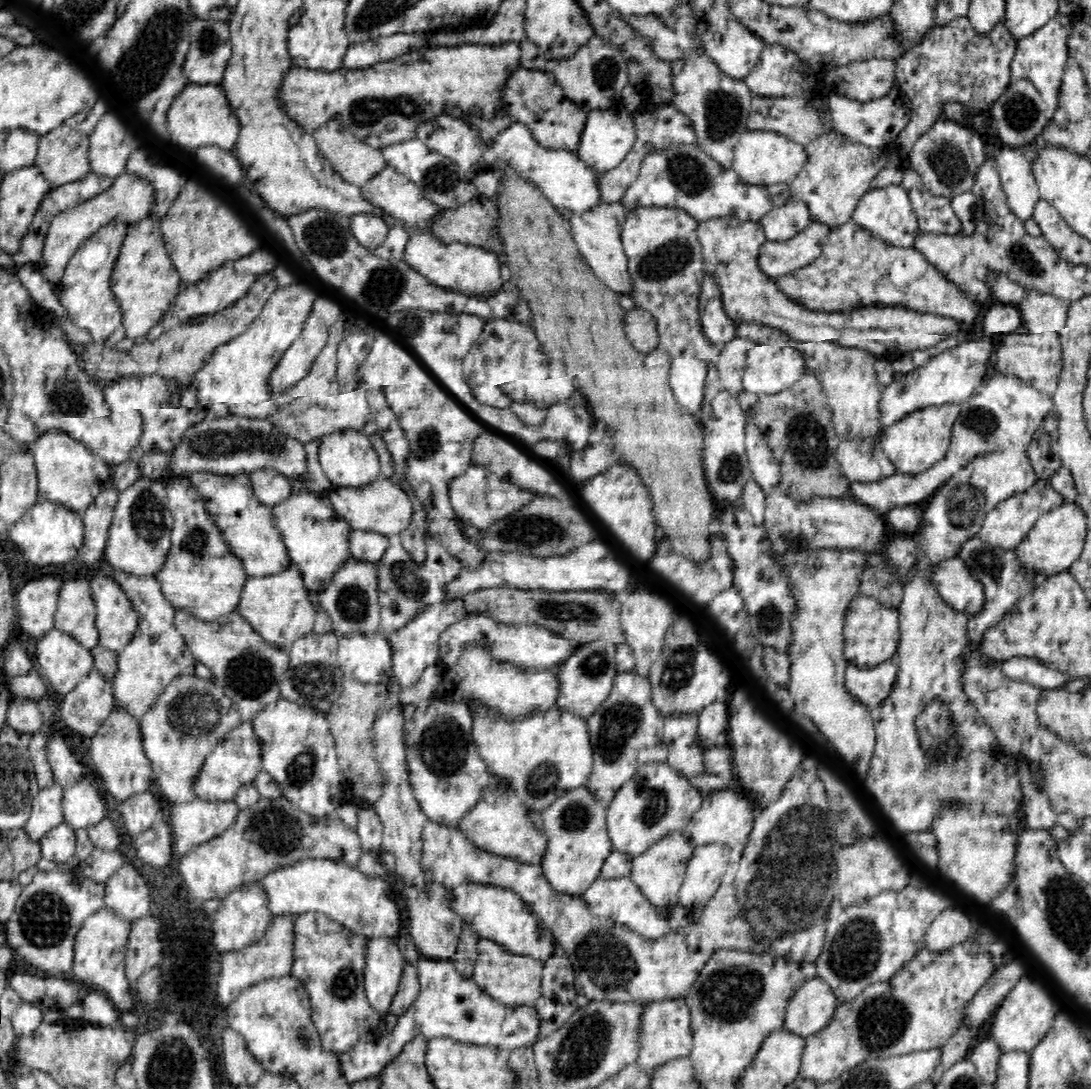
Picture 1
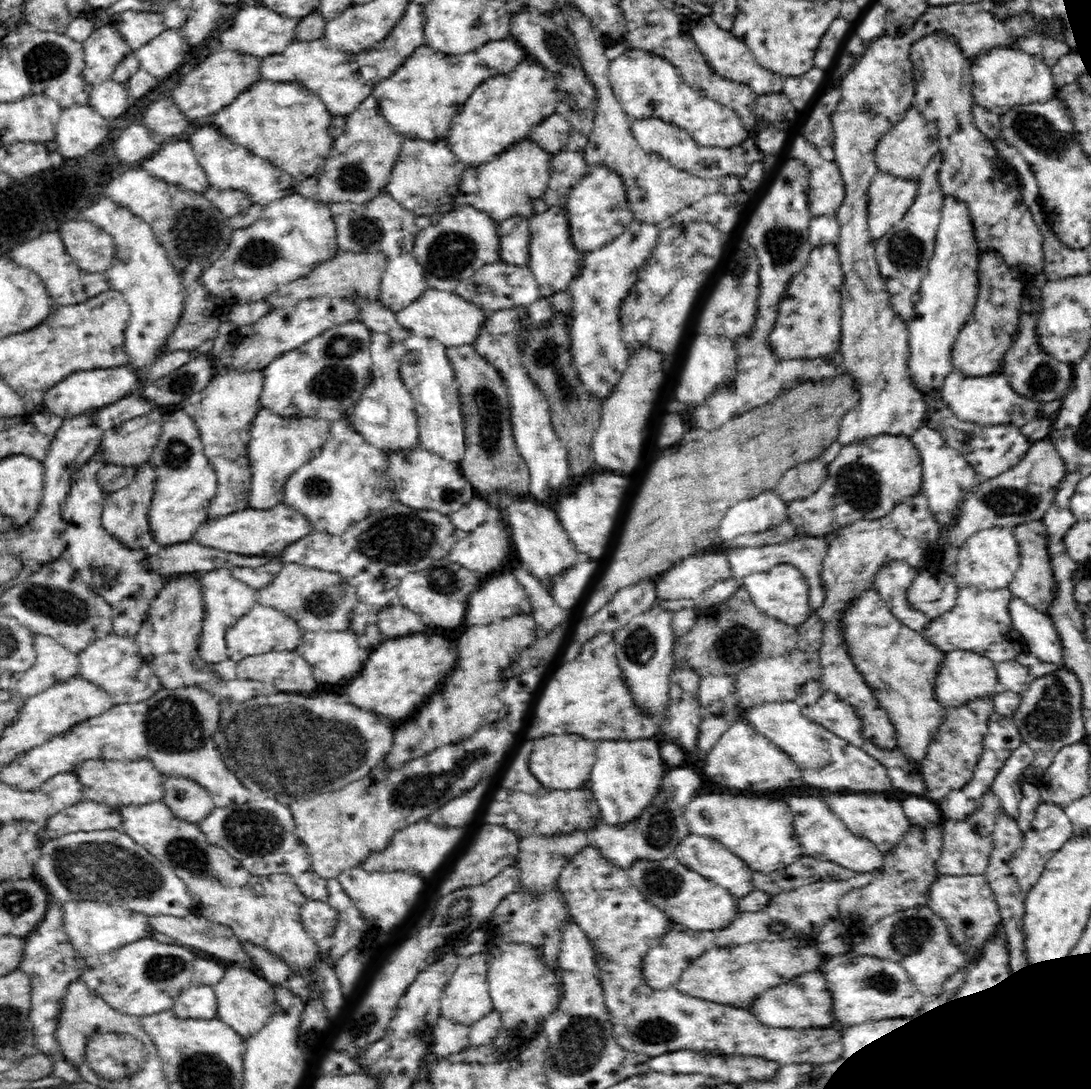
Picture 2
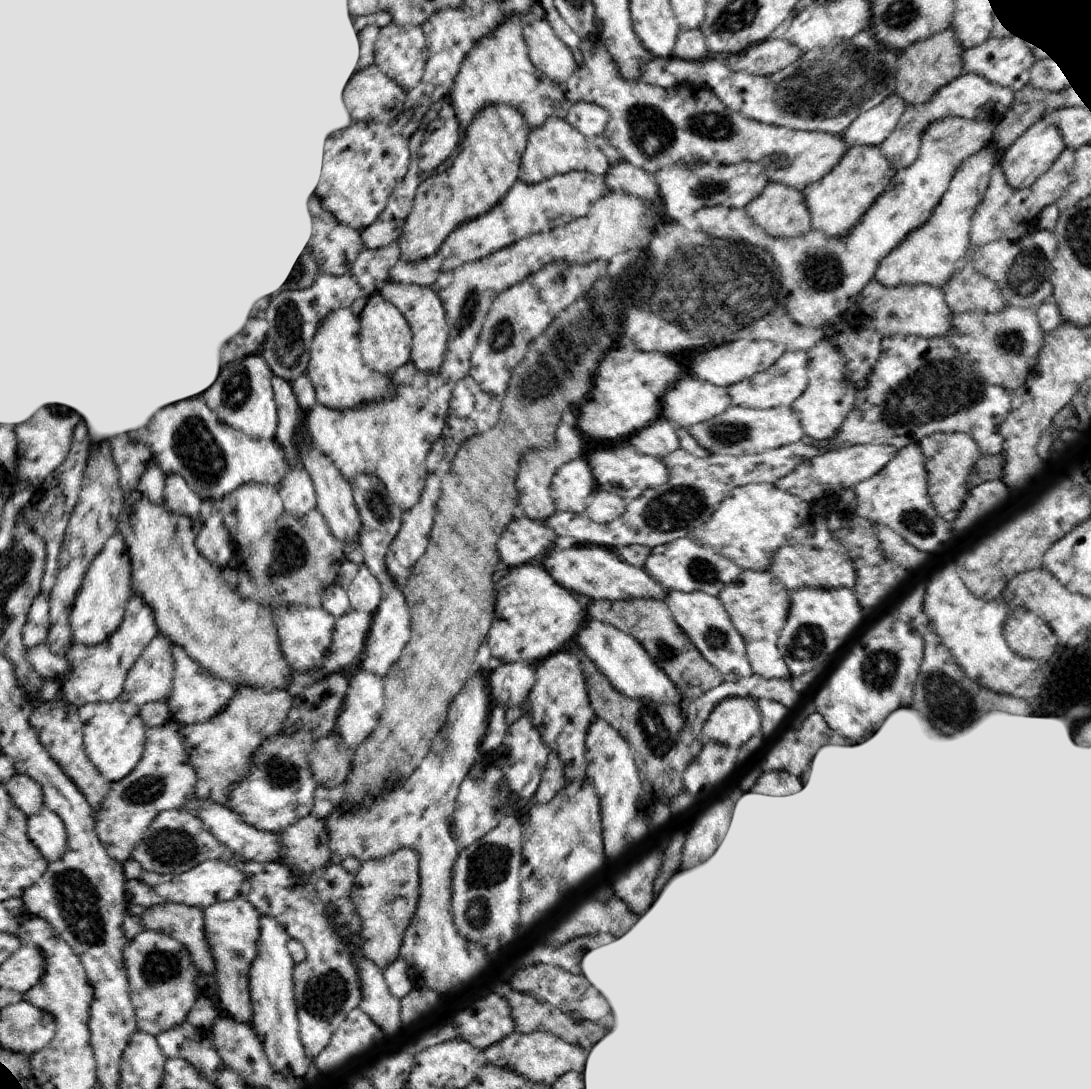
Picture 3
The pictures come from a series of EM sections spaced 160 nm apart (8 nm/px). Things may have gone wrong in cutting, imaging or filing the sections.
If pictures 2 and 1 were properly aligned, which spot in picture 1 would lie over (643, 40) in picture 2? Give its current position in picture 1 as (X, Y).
(176, 367)

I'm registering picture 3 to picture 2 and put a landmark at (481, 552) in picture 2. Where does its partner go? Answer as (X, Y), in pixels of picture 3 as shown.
(594, 525)

